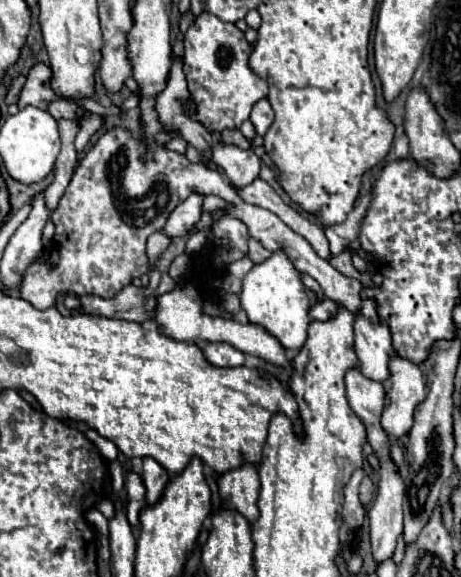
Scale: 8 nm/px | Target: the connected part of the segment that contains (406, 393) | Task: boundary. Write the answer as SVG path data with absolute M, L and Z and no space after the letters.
M394 353L390 359L390 377L384 381L384 389L386 389L386 405L384 405L384 413L382 413L380 423L382 423L384 433L390 439L400 439L412 429L414 411L426 399L426 393L428 393L420 367Z

